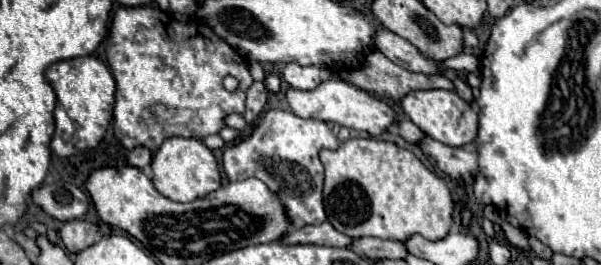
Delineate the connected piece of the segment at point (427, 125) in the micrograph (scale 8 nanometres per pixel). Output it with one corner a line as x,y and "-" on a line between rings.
421,89
421,91
411,91
409,95
403,97
401,107
405,115
429,137
451,145
451,147
461,147
467,143
473,143
477,139
477,127
479,127
479,117
473,111
473,107
463,101
455,91
445,91
445,89

